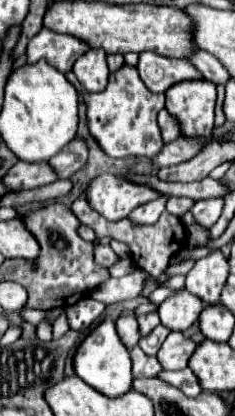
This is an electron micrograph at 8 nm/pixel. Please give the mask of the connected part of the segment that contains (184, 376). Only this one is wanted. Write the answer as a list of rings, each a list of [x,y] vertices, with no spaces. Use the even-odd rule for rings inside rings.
[[[189,367],[181,369],[181,371],[161,371],[157,377],[161,381],[181,389],[187,397],[197,397],[203,391],[201,385],[199,385],[199,379],[193,375],[193,371]]]

